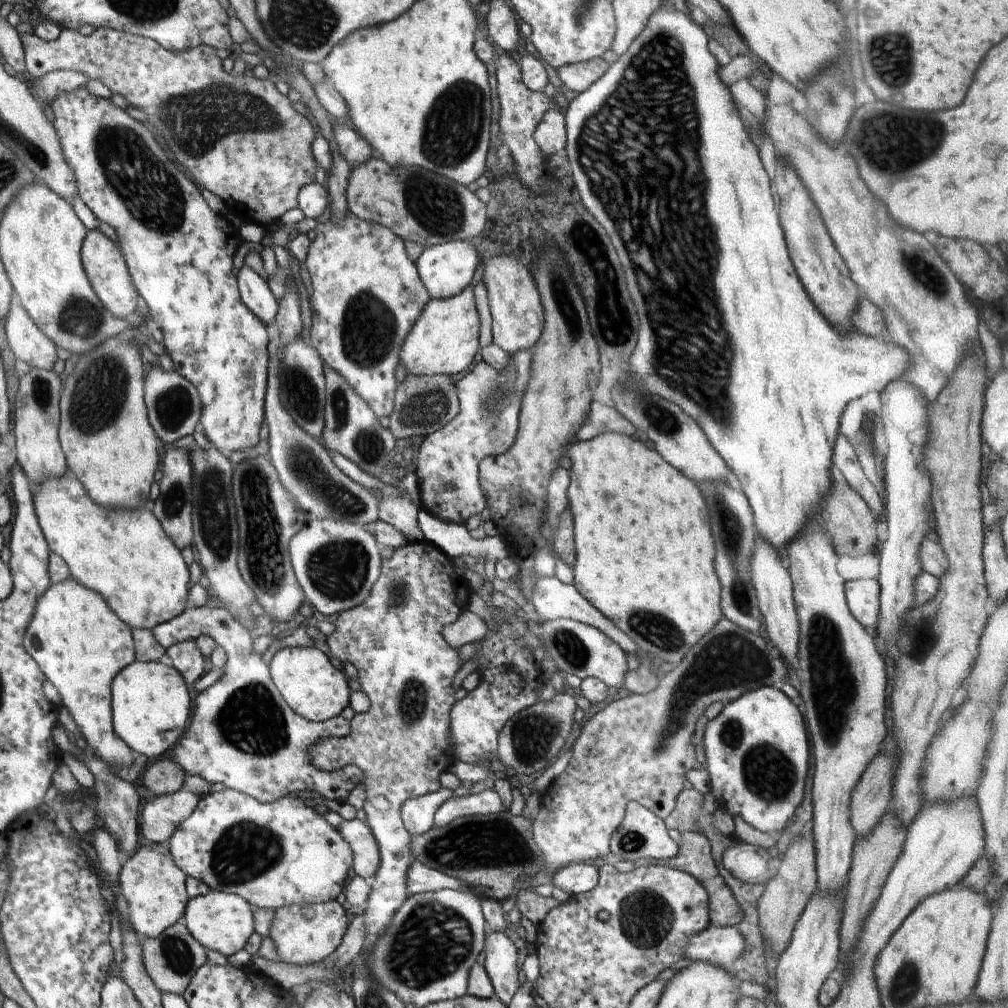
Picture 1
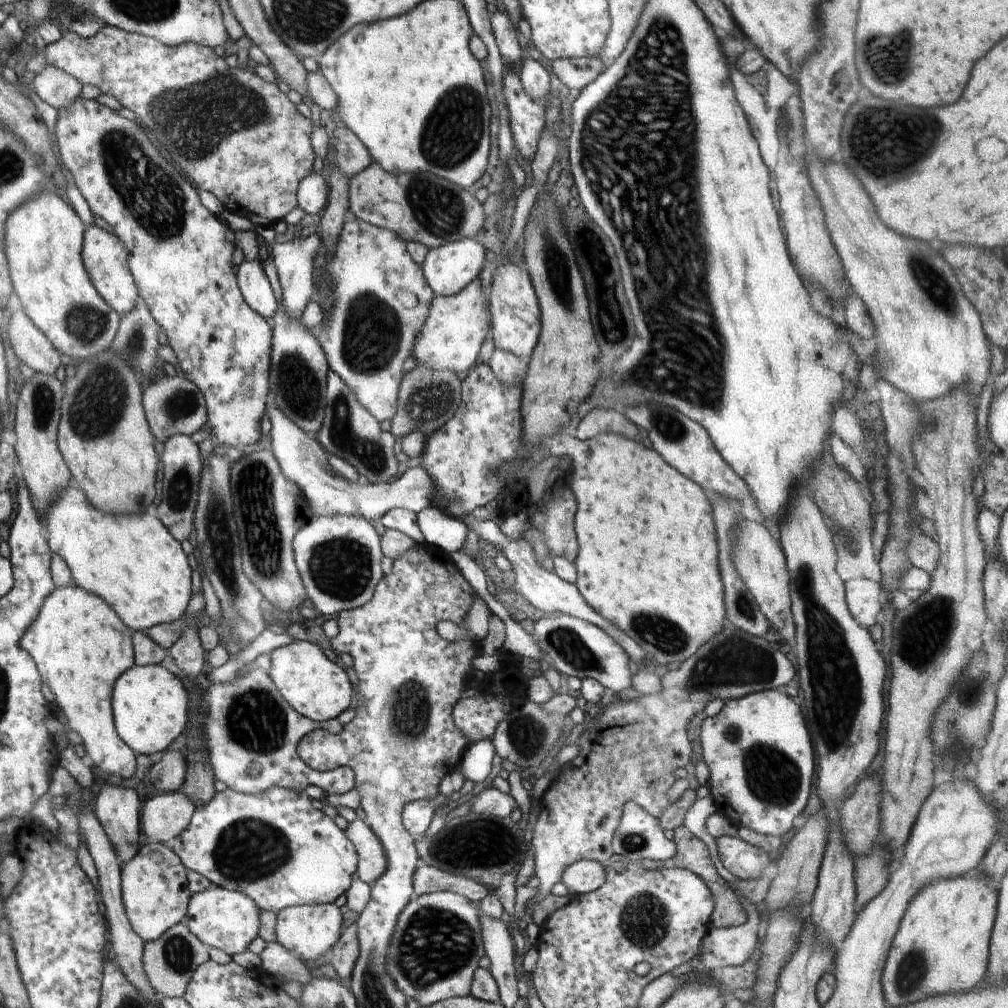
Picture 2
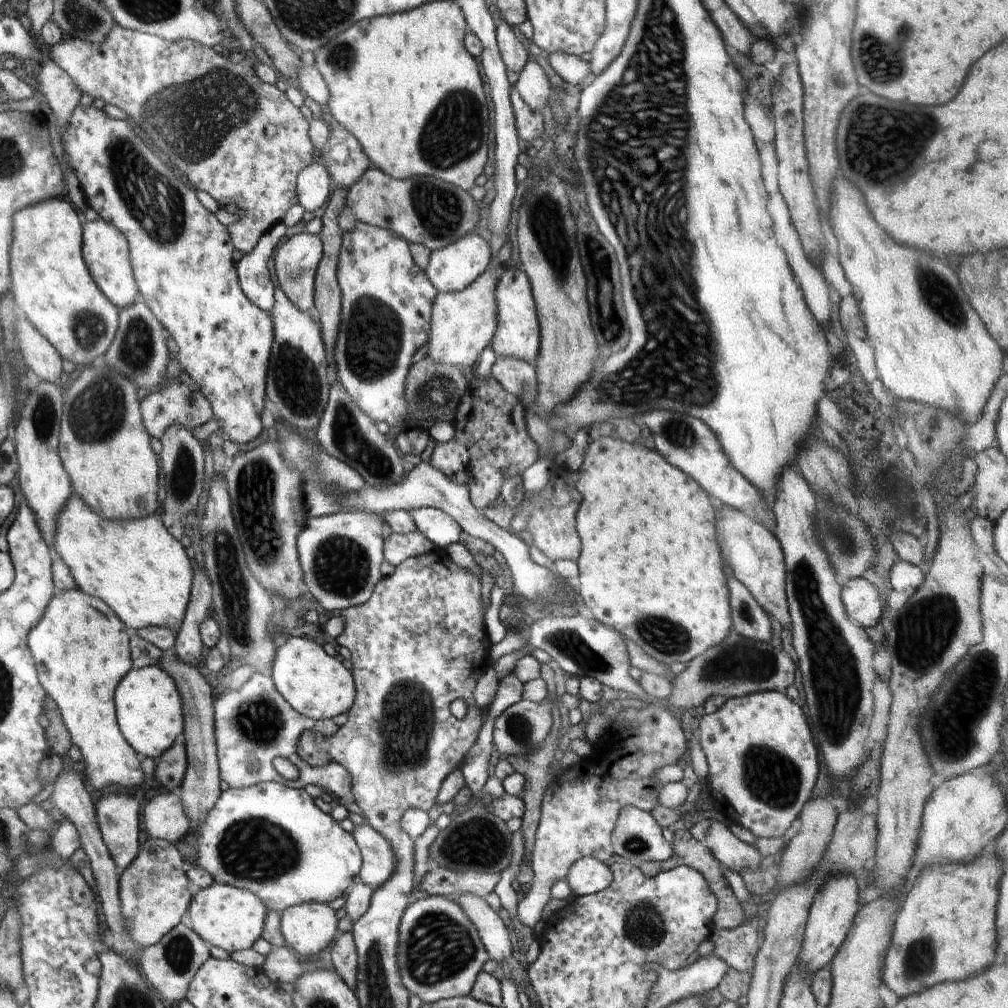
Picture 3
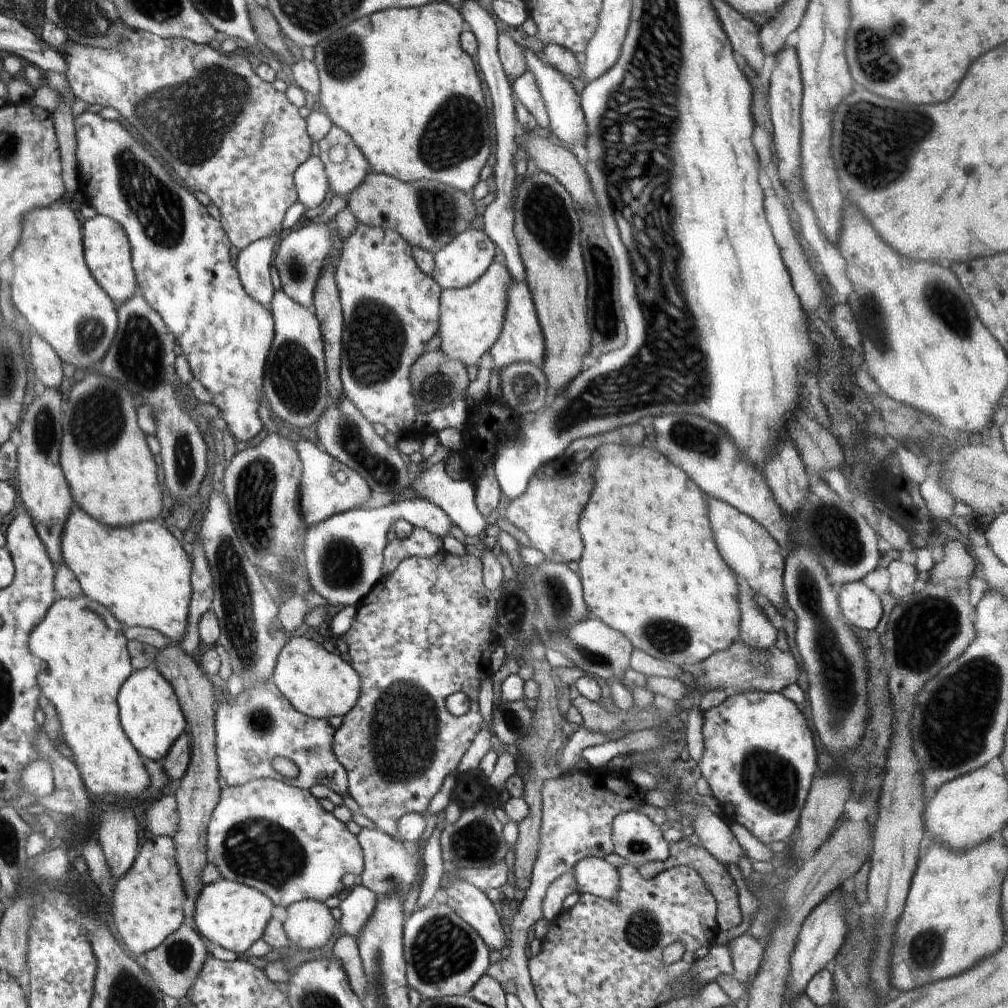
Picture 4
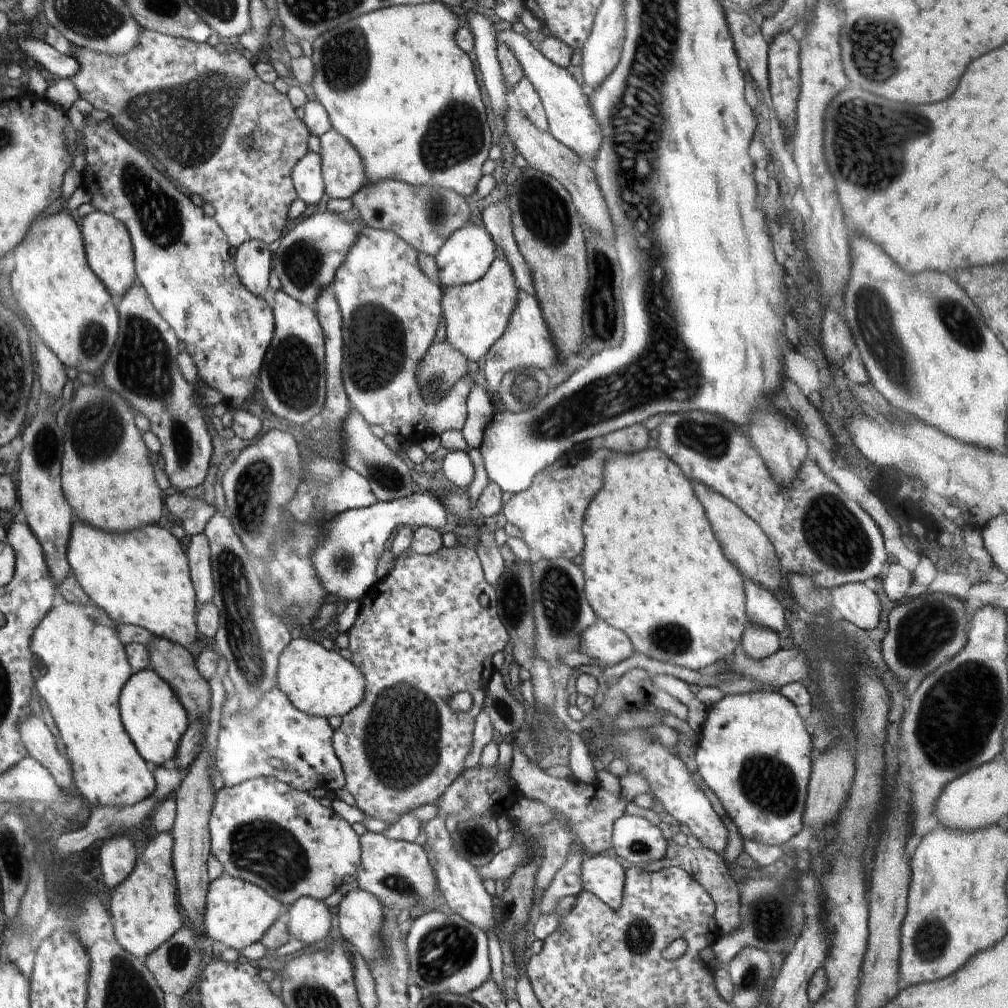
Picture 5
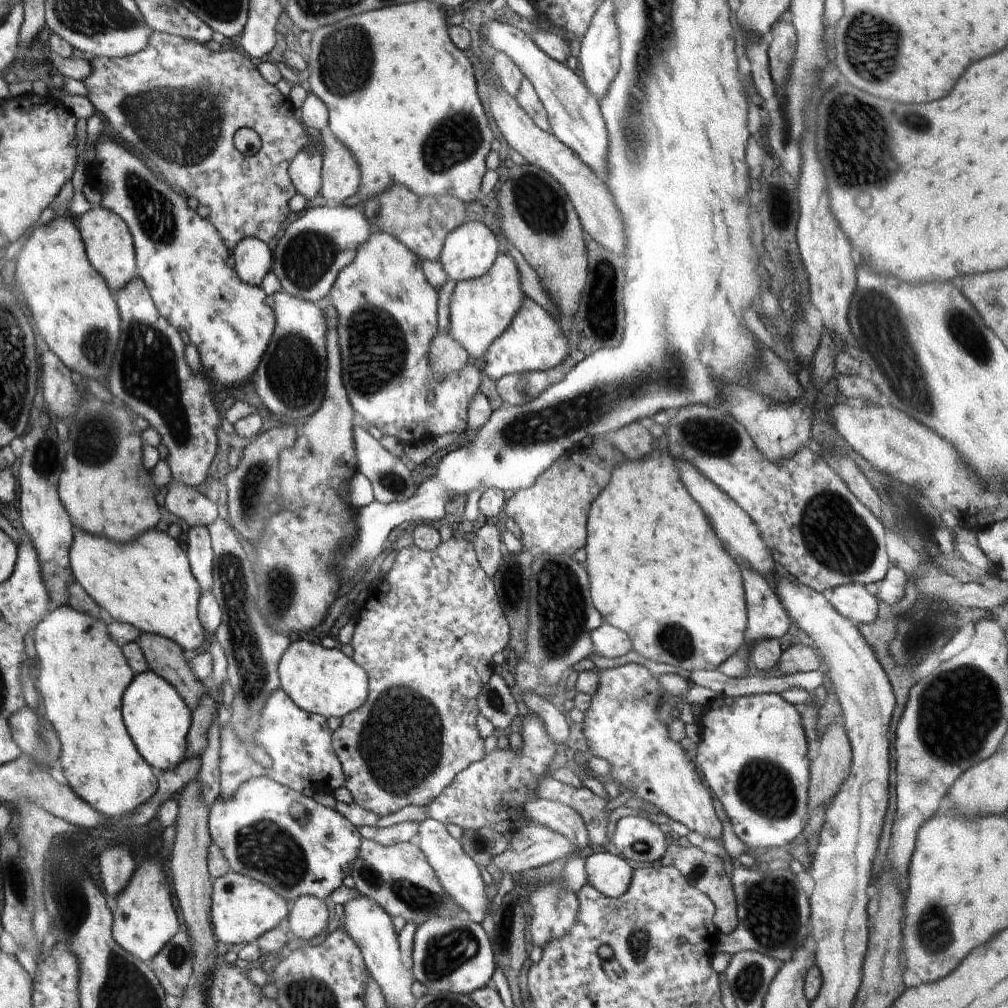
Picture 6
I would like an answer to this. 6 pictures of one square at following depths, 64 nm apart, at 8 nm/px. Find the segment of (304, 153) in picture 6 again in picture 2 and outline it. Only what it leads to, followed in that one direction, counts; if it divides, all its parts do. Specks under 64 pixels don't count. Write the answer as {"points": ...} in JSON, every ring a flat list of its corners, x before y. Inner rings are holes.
{"points":[[309,174,300,180,297,190,297,206,310,215,318,214,327,205,329,186,324,174]]}

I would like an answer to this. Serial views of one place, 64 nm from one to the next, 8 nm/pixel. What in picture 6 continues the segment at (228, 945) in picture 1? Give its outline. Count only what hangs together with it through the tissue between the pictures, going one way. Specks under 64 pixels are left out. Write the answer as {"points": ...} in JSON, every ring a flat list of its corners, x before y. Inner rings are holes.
{"points":[[229,870,224,876,212,880,212,934,218,942,232,944,255,944,255,940,265,932,272,930,287,918,291,902,280,898,270,886,252,880,240,872]]}

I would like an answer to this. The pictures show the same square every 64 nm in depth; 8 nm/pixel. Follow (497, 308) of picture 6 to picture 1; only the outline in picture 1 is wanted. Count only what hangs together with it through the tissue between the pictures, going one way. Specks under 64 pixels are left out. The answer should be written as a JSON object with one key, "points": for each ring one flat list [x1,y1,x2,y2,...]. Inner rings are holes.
{"points":[[468,285,457,296,440,298,440,300,432,298,428,301,420,318,404,340,403,346,400,346,399,364,404,366,407,374,412,374,412,376,460,374,460,372,468,370,468,366,478,356,479,334,480,318,476,310,474,290,472,286]]}

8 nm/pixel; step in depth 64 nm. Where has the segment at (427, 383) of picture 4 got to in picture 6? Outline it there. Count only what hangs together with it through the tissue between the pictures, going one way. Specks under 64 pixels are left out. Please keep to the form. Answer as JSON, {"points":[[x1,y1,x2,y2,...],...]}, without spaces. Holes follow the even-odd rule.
{"points":[[436,333,431,340,430,350,428,352,428,364,434,376,442,374,452,374,456,370,462,370,471,360,468,353,450,334]]}

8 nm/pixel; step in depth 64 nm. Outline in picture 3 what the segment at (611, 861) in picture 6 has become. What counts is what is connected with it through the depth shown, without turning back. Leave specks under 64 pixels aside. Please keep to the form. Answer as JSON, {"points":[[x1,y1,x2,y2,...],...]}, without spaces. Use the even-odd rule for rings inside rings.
{"points":[[581,858,570,866,566,882,576,896,598,894,612,882,612,871,595,858]]}

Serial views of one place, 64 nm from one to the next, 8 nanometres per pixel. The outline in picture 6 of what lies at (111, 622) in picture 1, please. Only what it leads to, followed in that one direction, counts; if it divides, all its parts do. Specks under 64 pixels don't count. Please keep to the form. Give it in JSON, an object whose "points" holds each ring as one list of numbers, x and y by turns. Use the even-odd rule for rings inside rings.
{"points":[[64,604,47,614,33,634,35,658,38,658,36,662,39,664,35,687,44,702,44,714,60,734,60,742,64,742,60,762,68,785,82,800,104,816,116,820,132,817,134,810,138,810,156,794,158,776,154,776,152,768,142,760,122,718,122,696,136,674,127,661,123,648,111,638,109,619,105,616,96,620,92,618,92,614,84,614,83,611]]}

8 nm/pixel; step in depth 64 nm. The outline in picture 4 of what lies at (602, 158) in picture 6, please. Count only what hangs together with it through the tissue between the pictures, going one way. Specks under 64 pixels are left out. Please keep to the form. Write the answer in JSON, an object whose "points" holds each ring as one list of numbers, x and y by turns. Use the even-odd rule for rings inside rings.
{"points":[[524,49,524,60,526,60,527,70,532,72,532,76,540,88,549,118,549,130,566,146,573,147,576,143,586,144,586,136,588,136,586,118,584,118,582,106,580,106,579,95,574,91,570,79,566,78,562,72,558,72,554,66,548,66,541,55,532,50]]}

